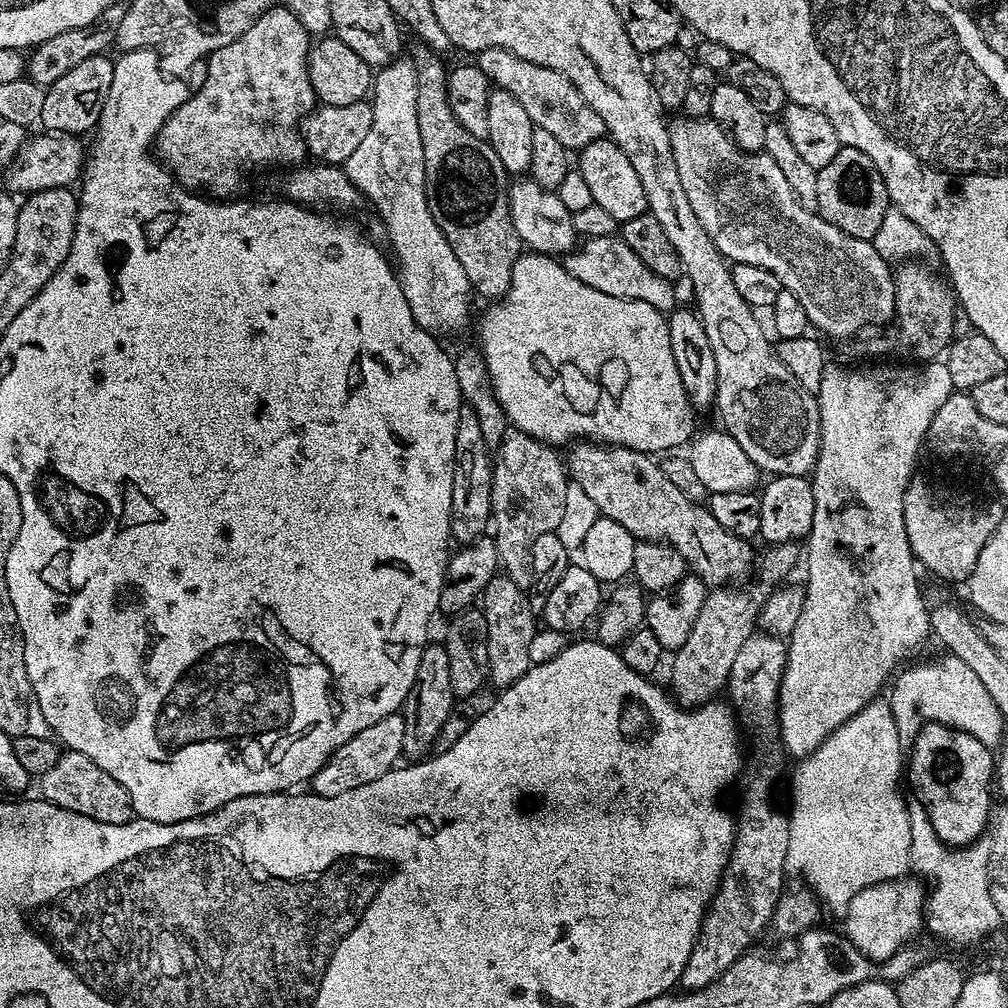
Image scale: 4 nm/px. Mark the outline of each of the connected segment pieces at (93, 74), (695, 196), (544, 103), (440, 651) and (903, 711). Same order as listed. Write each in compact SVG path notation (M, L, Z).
M101 54L86 58L86 62L74 66L74 70L66 70L66 74L58 78L58 82L44 88L39 123L45 124L49 133L65 132L71 136L80 136L95 129L106 102L106 94L110 94L110 82L114 82L114 60L110 57L111 55Z
M684 114L677 115L676 117L678 117L677 120L674 120L674 118L668 120L668 133L670 134L670 146L674 150L674 164L678 166L678 176L682 178L682 188L686 190L686 198L690 198L690 206L693 208L694 214L698 214L698 222L702 222L706 234L710 234L714 246L718 246L718 250L725 258L736 266L748 264L750 267L760 267L764 271L772 272L776 276L777 281L787 291L796 295L798 302L802 302L802 306L806 306L806 314L808 315L811 327L813 329L821 328L828 336L858 335L857 337L859 337L865 331L863 328L867 324L884 326L895 317L896 282L894 272L890 267L889 261L880 257L878 250L874 250L872 241L854 238L850 234L838 230L838 226L830 226L830 222L823 220L819 212L800 201L794 194L794 190L790 190L790 182L786 178L784 171L779 168L778 162L774 162L774 158L770 158L767 152L763 150L759 152L744 152L732 141L732 137L728 135L727 130L719 122L711 118L689 118Z
M505 48L482 50L474 62L482 70L482 74L486 74L488 81L497 87L505 88L522 102L522 106L526 106L526 114L530 114L535 127L550 130L550 134L554 134L558 142L562 142L562 146L570 150L579 150L605 135L602 118L558 70L526 62Z
M429 643L422 650L422 658L418 662L418 674L414 674L414 686L410 686L410 694L406 694L404 699L402 756L405 761L419 762L432 752L434 742L438 738L438 730L442 730L446 718L450 718L453 703L454 697L450 686L450 654L444 649L443 643Z
M945 655L943 659L942 663L932 662L903 669L893 679L895 682L892 690L889 689L888 703L901 745L911 745L927 723L945 724L953 728L958 724L962 710L972 710L972 694L988 694L988 690L966 662L949 655Z

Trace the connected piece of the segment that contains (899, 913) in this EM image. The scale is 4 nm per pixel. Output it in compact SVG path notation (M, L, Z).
M901 878L899 880L883 880L874 886L866 886L850 898L850 906L842 917L843 935L867 960L883 962L905 946L919 934L920 928L926 924L926 888L919 879Z

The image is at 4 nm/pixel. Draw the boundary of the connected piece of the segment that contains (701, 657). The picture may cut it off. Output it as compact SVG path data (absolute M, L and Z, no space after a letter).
M777 544L767 549L764 557L759 557L755 569L756 584L745 583L743 586L716 586L702 602L702 611L694 621L694 630L690 638L675 649L672 660L671 695L677 704L685 709L695 708L709 700L719 697L728 682L731 666L738 650L752 632L757 631L760 611L773 591L789 579L796 559L801 559L802 552L796 544Z

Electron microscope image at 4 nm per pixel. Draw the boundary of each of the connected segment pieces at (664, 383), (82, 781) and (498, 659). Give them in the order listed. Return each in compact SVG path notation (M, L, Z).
M525 251L514 264L512 285L506 298L493 303L492 308L480 320L480 341L478 347L484 355L488 377L492 380L492 389L508 416L509 425L538 438L544 444L553 446L571 445L573 442L599 442L617 448L629 448L649 454L667 453L676 450L679 444L687 445L693 439L696 428L697 409L692 406L692 399L682 386L682 378L678 374L678 362L674 362L674 350L670 350L670 330L663 311L647 305L646 302L611 297L593 286L579 281L574 274L567 271L565 265L557 257L543 252Z
M71 750L61 751L60 757L50 770L39 777L39 795L51 800L58 808L65 808L74 814L82 814L86 818L94 818L107 824L128 824L134 818L130 794L122 786L122 782L114 782L102 766L94 766L86 754L78 754Z
M503 574L493 576L492 581L484 588L482 611L488 627L488 680L496 690L509 688L511 684L518 682L518 678L522 678L522 674L526 674L533 665L529 649L530 642L533 641L538 629L538 616L537 613L536 616L532 613L532 604L528 601L528 595L525 589L518 586L518 582L514 582L511 577Z

